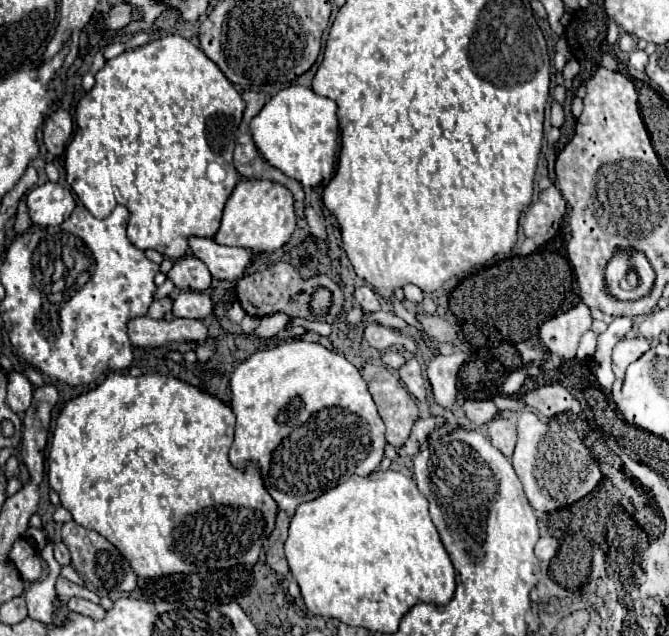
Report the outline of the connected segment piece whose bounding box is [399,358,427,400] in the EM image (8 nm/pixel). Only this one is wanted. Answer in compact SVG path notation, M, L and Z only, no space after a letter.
M411 358L401 370L399 376L403 380L403 384L409 388L409 392L417 398L417 400L425 400L427 392L425 392L425 380L421 376L421 366L417 362L417 358Z

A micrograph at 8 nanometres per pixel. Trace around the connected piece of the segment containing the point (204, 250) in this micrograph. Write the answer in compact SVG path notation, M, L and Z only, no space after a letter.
M189 238L189 252L203 260L213 278L235 282L253 262L253 252L239 246L223 246L213 238Z

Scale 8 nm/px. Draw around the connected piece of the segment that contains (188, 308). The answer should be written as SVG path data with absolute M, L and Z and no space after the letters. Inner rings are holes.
M181 292L173 300L175 318L199 318L203 320L213 312L213 300L207 292Z

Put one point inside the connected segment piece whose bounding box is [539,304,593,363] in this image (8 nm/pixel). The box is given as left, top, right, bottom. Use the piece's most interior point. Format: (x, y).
(561, 334)

